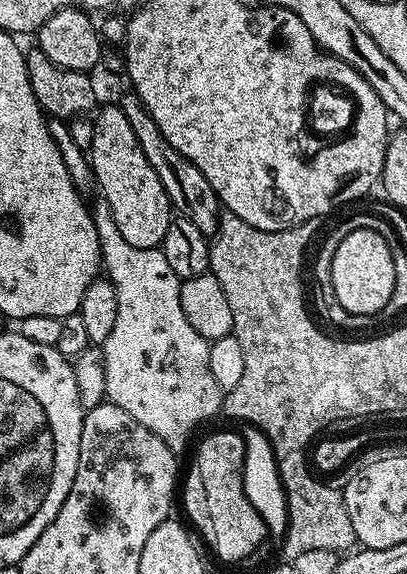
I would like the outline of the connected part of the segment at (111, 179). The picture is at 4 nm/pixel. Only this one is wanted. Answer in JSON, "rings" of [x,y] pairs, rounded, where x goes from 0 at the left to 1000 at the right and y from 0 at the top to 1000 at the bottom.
{"rings":[[[273,178],[251,188],[253,183],[229,202],[229,247],[219,263],[241,333],[268,352],[278,387],[287,387],[307,422],[349,432],[388,432],[425,382],[420,347],[405,338],[405,324],[396,324],[396,310],[386,310],[386,296],[366,289],[366,275],[337,254],[317,206],[297,199],[290,179]]]}

